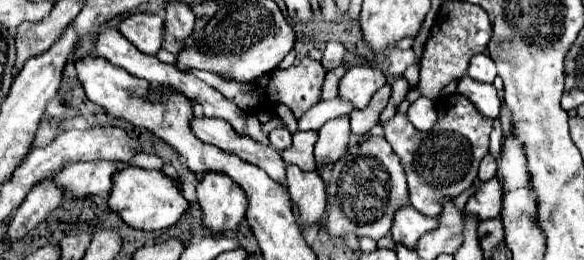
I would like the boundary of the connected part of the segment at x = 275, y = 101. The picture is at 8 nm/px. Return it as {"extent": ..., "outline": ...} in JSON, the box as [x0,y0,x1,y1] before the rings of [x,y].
{"extent":[242,57,326,119],"outline":[[[302,57],[298,65],[292,65],[288,69],[274,69],[268,75],[252,81],[252,83],[242,83],[248,87],[248,93],[254,99],[262,99],[260,103],[264,107],[276,107],[276,105],[286,105],[296,119],[300,119],[312,105],[322,101],[322,85],[326,79],[326,69],[322,67],[320,61],[314,61],[310,57]]]}

